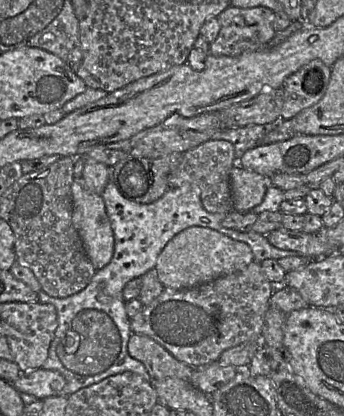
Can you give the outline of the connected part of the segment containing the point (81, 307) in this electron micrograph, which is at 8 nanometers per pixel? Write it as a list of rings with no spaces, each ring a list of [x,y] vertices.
[[[109,180],[102,197],[114,236],[114,253],[111,261],[96,270],[90,283],[82,291],[66,298],[54,298],[43,290],[38,301],[52,304],[57,311],[58,326],[42,368],[59,372],[66,380],[58,396],[69,396],[76,391],[123,372],[133,372],[146,381],[152,380],[144,364],[128,353],[131,335],[131,319],[126,314],[124,286],[134,278],[156,266],[158,256],[166,244],[178,233],[192,226],[216,230],[233,240],[246,243],[258,263],[266,259],[302,256],[291,250],[281,250],[271,245],[266,235],[255,231],[242,232],[222,226],[227,213],[210,213],[202,205],[200,189],[196,184],[184,183],[181,187],[168,189],[158,200],[140,204],[125,198],[116,185]]]

